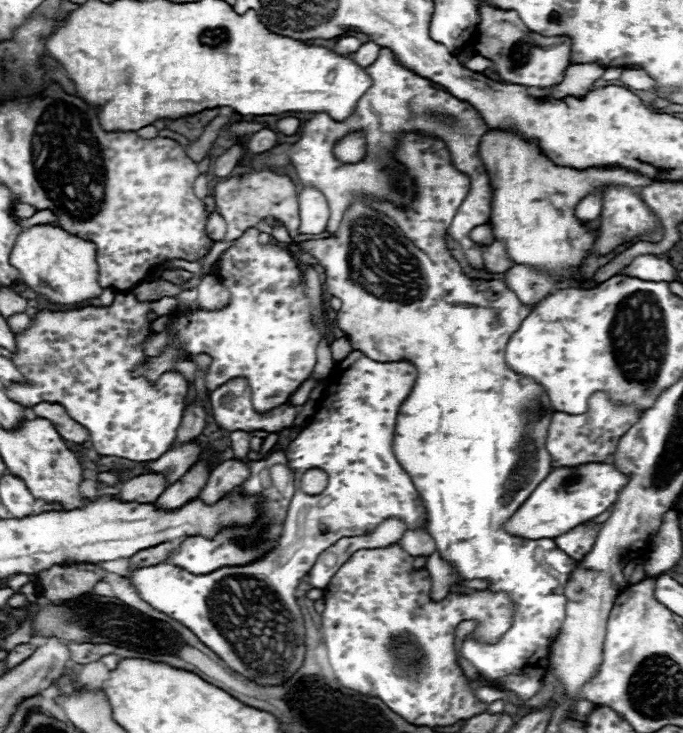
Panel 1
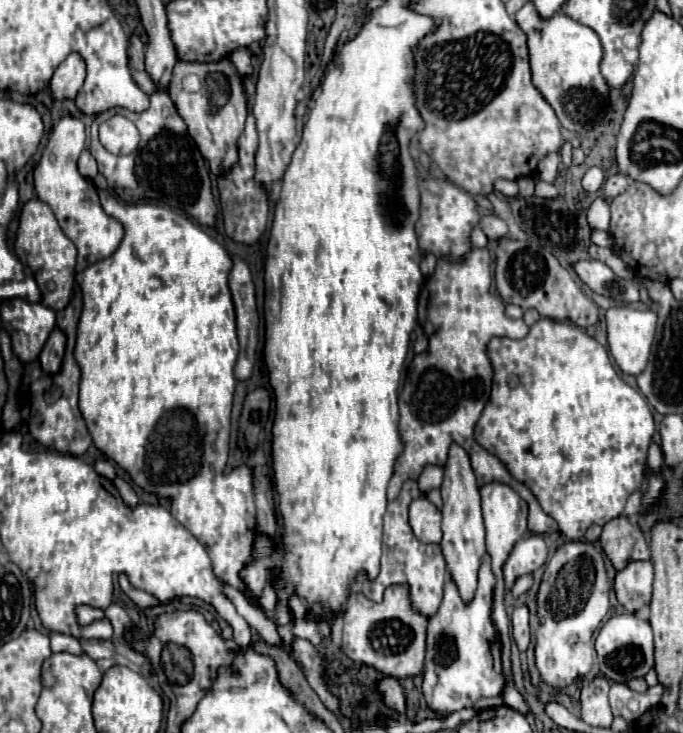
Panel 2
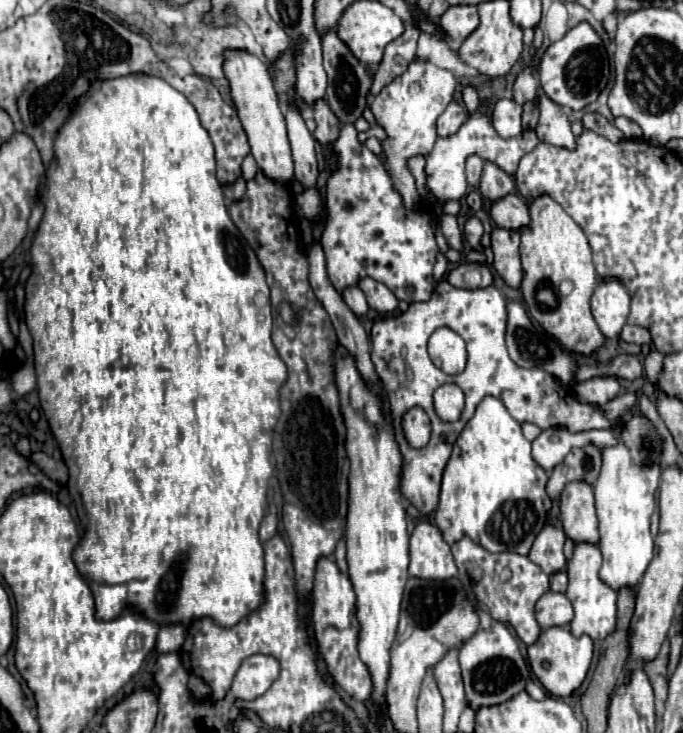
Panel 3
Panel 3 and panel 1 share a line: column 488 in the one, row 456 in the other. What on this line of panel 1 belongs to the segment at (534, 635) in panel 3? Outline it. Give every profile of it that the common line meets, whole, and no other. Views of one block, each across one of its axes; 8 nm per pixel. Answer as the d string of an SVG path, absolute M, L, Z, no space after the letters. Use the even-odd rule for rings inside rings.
M598 390L598 394L590 396L590 406L586 414L562 414L556 412L552 416L550 424L550 436L548 436L548 452L552 456L552 466L562 468L562 466L580 466L588 462L606 462L606 458L614 456L614 450L618 448L618 438L630 430L634 422L642 412L638 412L634 406L620 406L614 404L606 392Z

